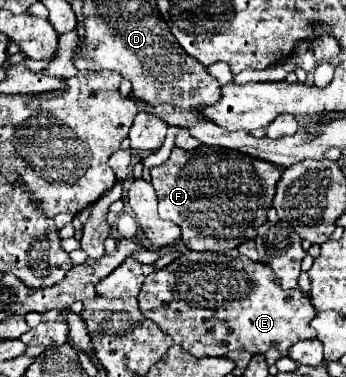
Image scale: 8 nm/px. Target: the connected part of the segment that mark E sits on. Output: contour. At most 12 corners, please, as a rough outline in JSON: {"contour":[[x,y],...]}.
{"contour":[[188,251],[146,317],[194,357],[286,351],[316,309],[268,265]]}

